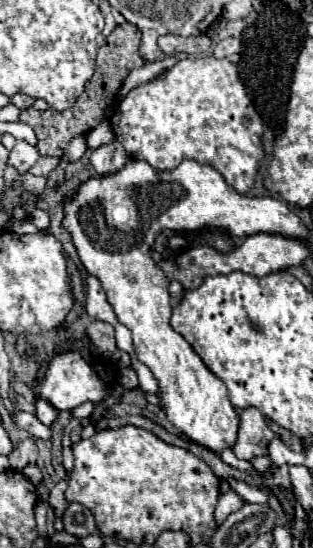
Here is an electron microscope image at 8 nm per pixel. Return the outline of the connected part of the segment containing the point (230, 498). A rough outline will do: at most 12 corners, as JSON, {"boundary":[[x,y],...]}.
{"boundary":[[238,493],[220,495],[214,521],[222,525],[244,503]]}

